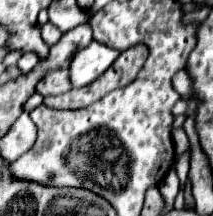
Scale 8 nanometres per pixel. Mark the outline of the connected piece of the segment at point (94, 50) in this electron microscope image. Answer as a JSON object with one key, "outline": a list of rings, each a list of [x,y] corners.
{"outline":[[[91,42],[87,48],[79,50],[71,62],[71,82],[75,88],[83,88],[97,80],[117,58],[119,50],[109,48],[101,42]]]}

